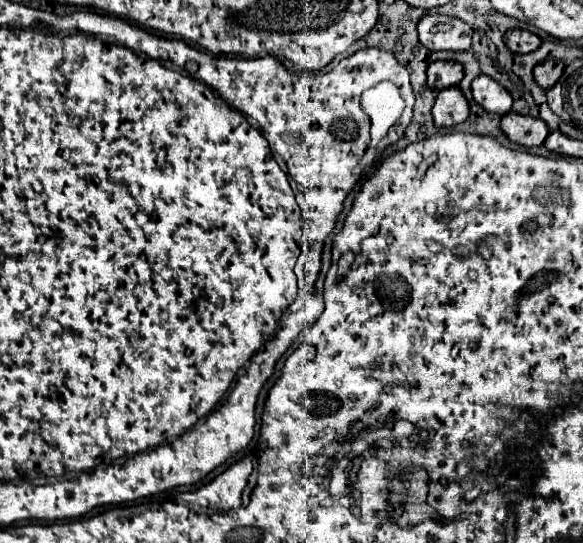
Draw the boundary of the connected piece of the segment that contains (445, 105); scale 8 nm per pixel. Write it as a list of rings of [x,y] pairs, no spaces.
[[[455,87],[439,91],[433,105],[433,119],[437,127],[455,127],[469,117],[469,105],[463,93]]]

